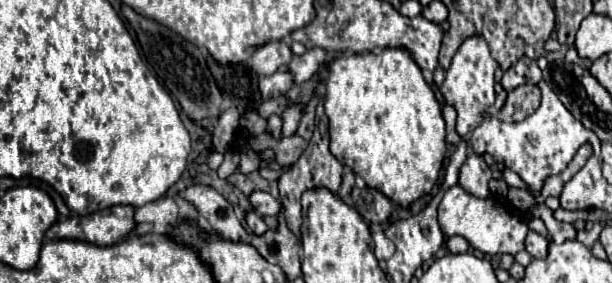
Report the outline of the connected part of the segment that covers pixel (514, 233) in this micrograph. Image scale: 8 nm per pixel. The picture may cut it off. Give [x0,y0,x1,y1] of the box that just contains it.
[438,185,528,255]

